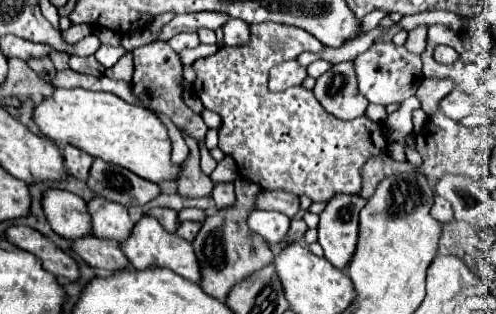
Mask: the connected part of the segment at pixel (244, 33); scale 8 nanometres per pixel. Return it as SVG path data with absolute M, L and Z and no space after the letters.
M229 20L223 26L223 36L225 36L225 44L227 46L243 46L251 38L249 24L245 24L241 20Z

